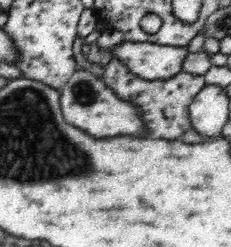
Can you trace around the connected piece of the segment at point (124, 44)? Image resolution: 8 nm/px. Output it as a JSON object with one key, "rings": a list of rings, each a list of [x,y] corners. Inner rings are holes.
{"rings":[[[123,39],[110,46],[109,54],[133,74],[145,80],[169,78],[180,71],[183,57],[189,53],[185,47],[161,46],[150,42]]]}

